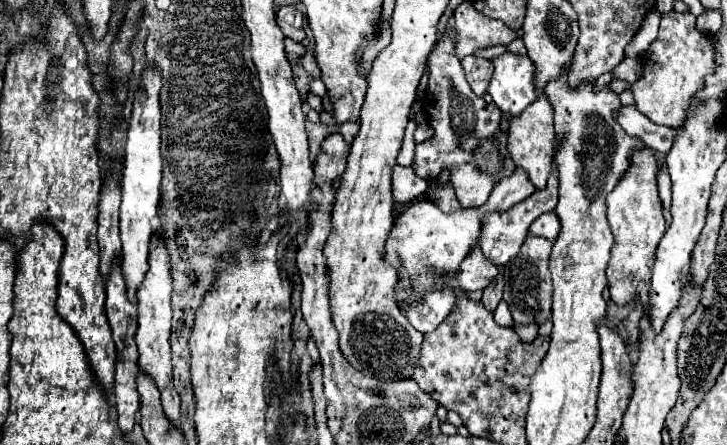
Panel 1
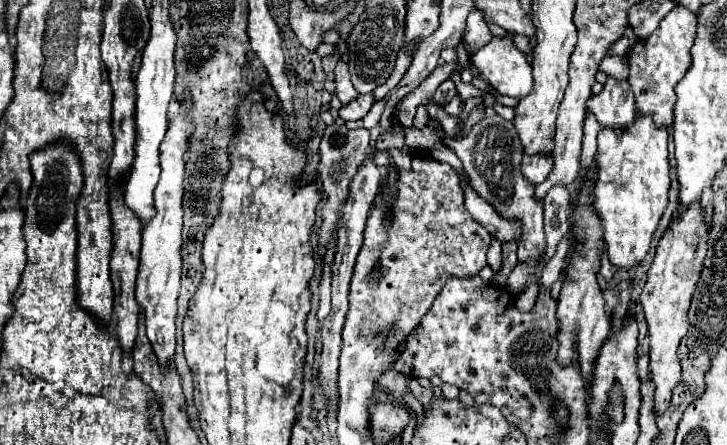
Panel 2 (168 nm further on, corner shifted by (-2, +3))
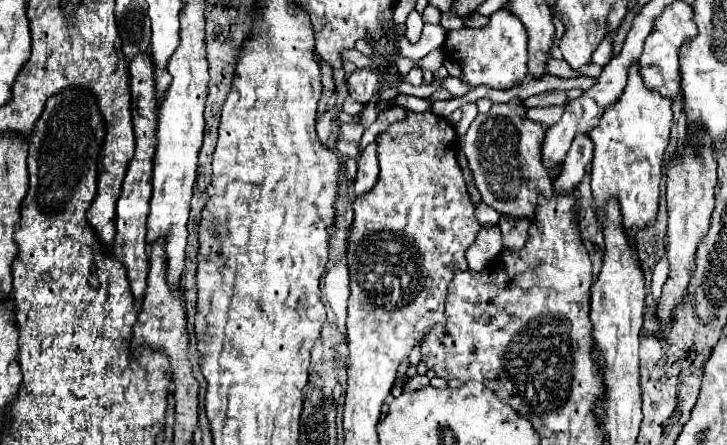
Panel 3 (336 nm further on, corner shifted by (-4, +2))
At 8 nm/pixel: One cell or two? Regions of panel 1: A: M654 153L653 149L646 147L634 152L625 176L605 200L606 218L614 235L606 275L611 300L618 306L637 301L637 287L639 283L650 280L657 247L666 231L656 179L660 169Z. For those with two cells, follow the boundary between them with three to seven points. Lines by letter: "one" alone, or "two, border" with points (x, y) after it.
A: one

